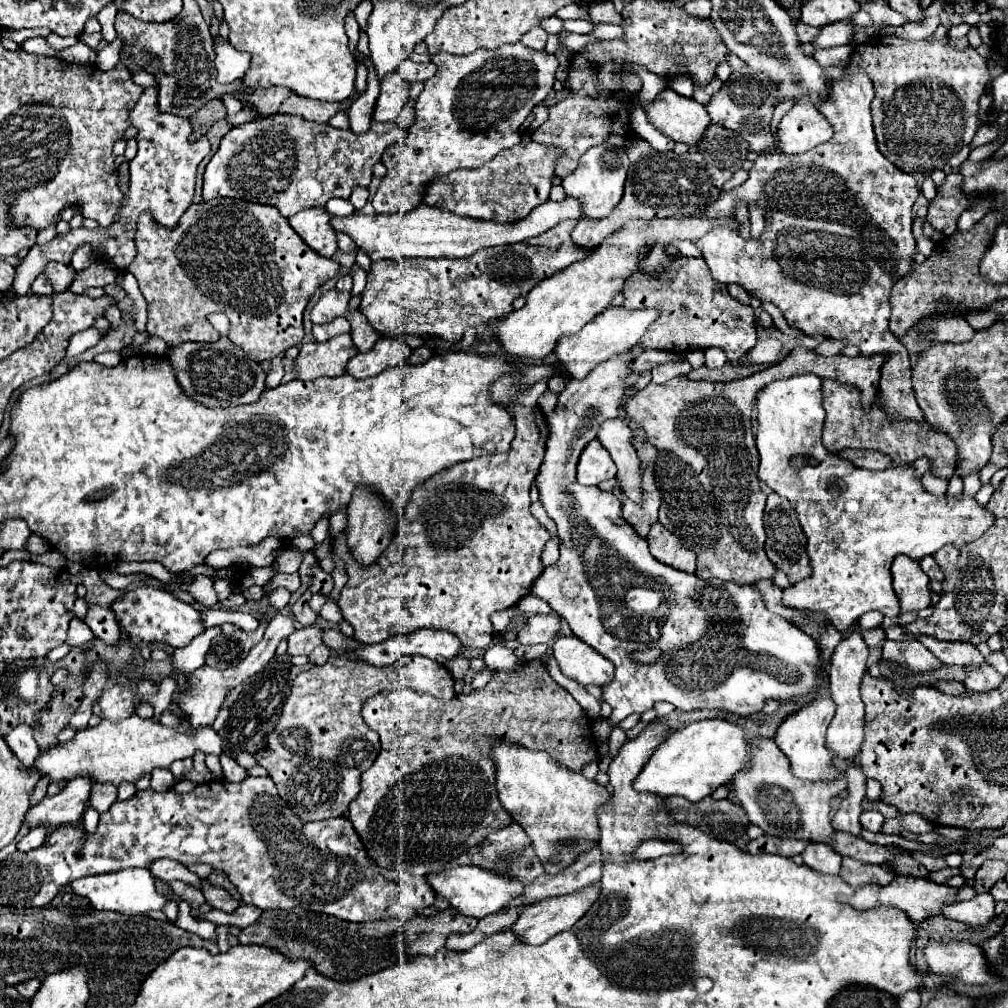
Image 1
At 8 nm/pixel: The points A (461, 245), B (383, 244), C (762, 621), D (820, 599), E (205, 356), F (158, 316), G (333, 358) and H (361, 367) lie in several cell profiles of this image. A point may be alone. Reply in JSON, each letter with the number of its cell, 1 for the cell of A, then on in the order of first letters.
{"A":1,"B":1,"C":2,"D":3,"E":4,"F":5,"G":6,"H":7}

